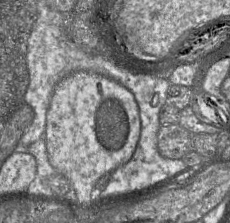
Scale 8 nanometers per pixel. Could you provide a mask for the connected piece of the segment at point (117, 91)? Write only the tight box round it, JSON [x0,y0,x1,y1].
[44,71,140,203]

